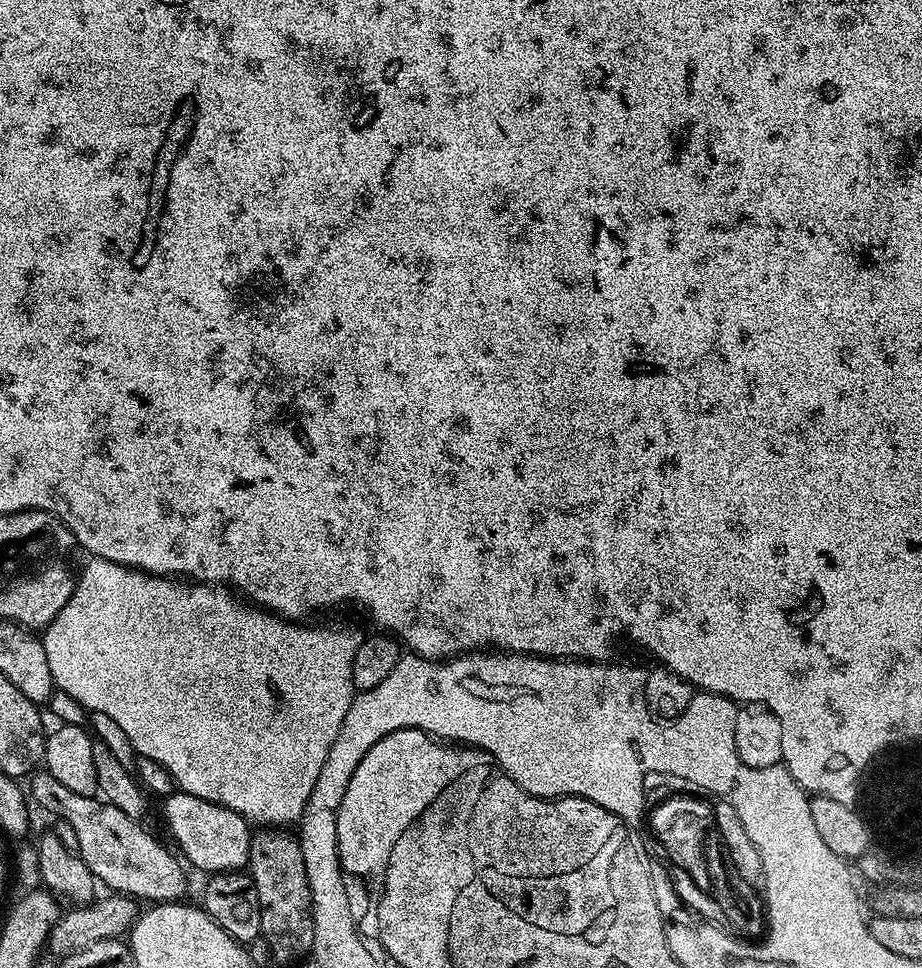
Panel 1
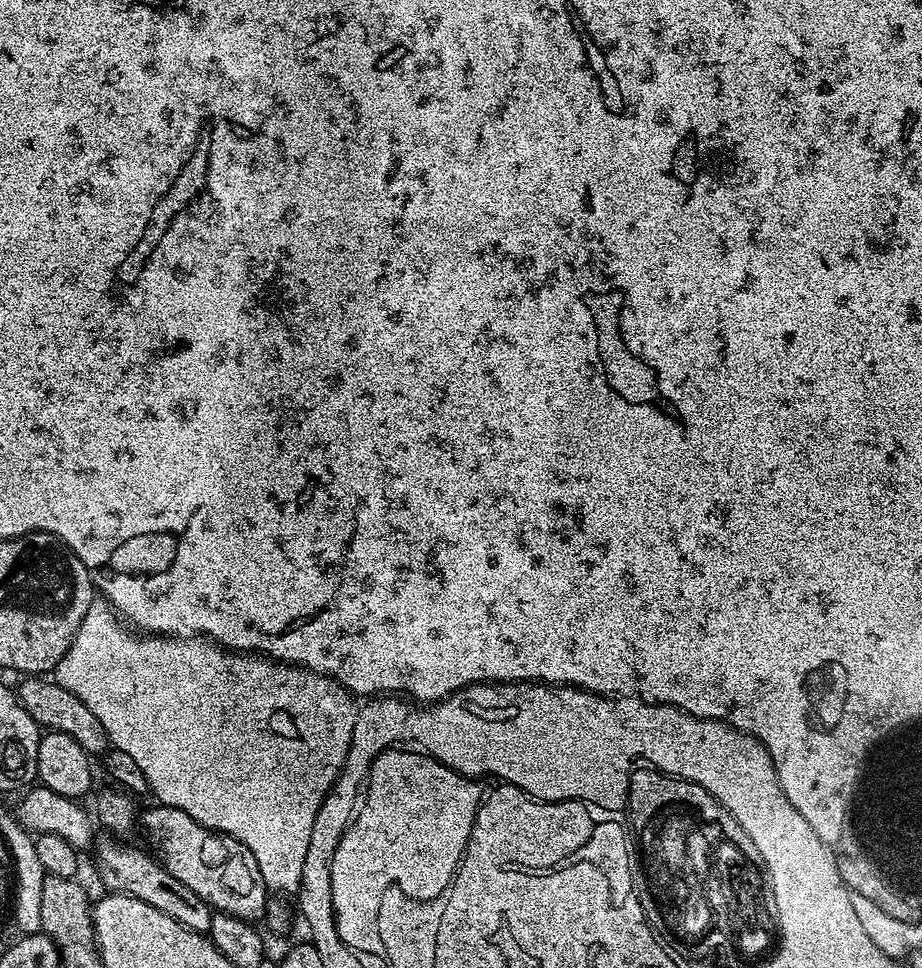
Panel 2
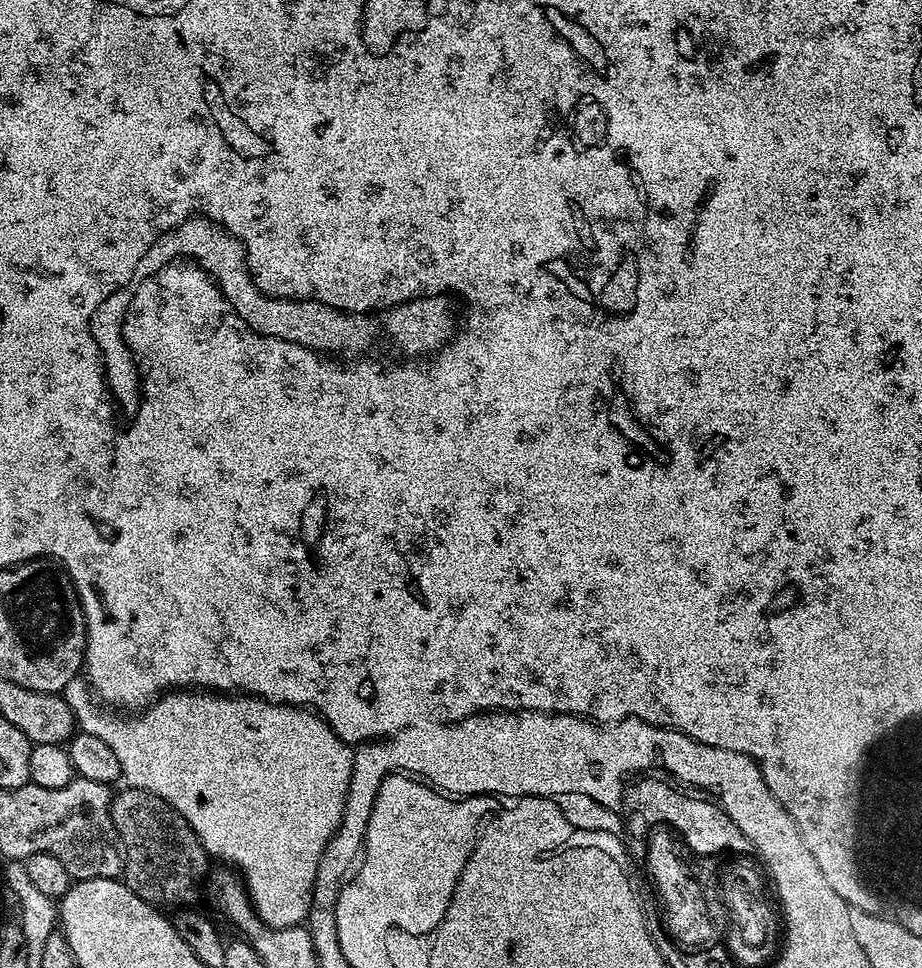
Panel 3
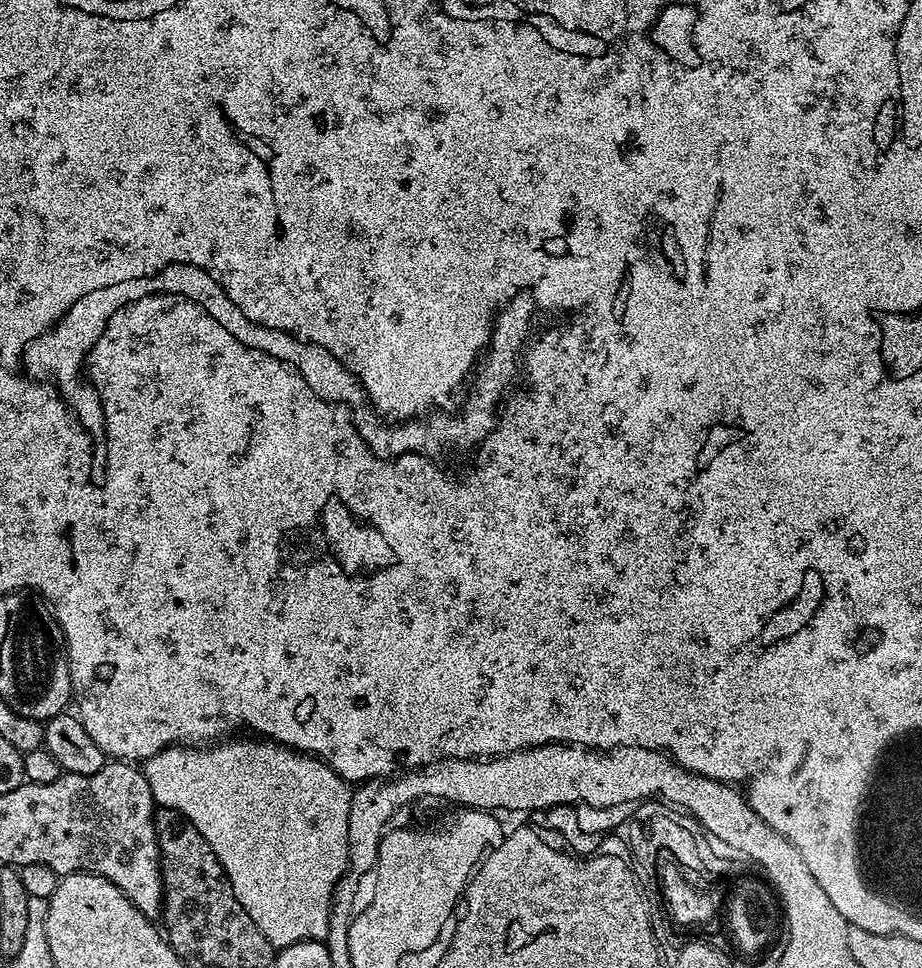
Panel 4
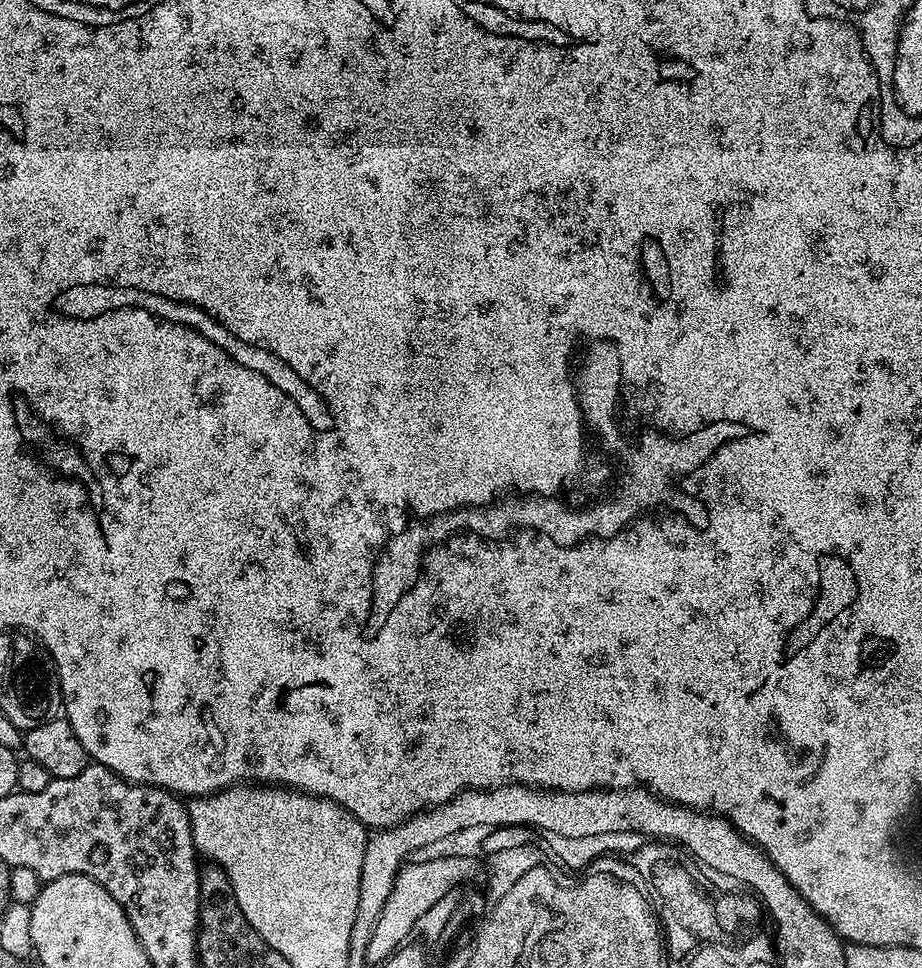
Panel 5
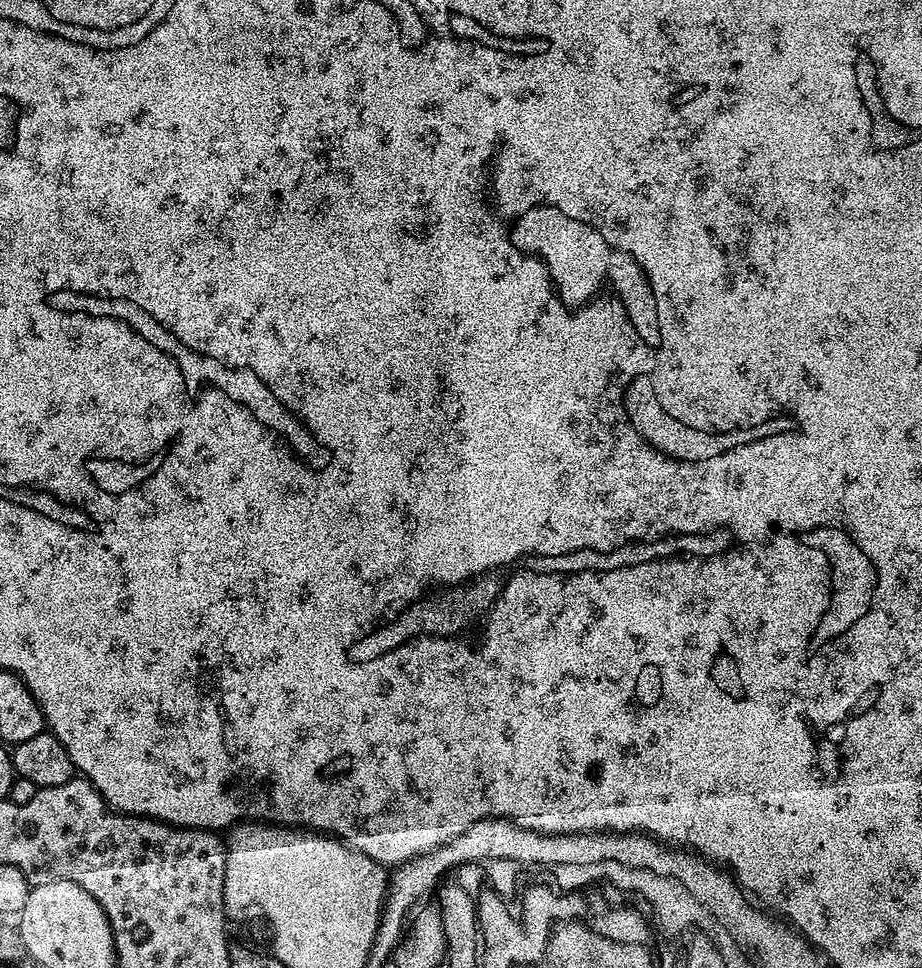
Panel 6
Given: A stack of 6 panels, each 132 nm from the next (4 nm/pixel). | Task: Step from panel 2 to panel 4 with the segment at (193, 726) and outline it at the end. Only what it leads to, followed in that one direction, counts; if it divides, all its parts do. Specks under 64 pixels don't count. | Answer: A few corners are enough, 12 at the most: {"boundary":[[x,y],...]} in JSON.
{"boundary":[[263,738],[143,761],[279,950],[328,938],[353,785]]}

